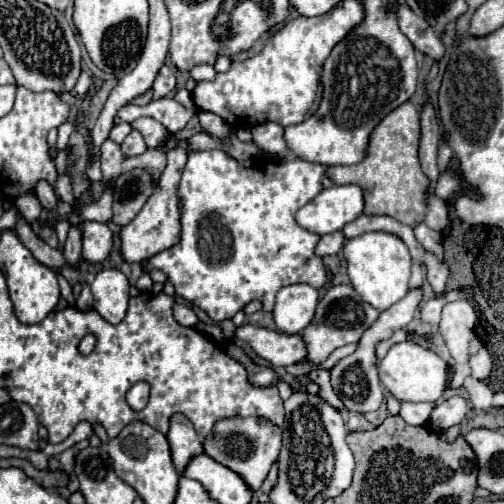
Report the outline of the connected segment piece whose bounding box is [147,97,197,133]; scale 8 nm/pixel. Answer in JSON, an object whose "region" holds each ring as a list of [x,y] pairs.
{"region":[[[171,97],[151,101],[147,105],[147,111],[149,111],[149,117],[163,123],[165,129],[169,129],[171,133],[179,133],[187,125],[187,121],[197,113],[197,109],[187,109]]]}

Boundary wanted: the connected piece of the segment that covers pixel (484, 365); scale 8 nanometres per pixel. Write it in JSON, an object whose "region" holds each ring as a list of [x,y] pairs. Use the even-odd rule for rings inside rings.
{"region":[[[483,347],[477,355],[473,355],[473,357],[471,357],[469,365],[471,365],[471,375],[473,375],[473,377],[477,377],[479,381],[489,379],[493,363],[491,363],[491,357],[489,357],[489,353],[487,353],[487,349],[485,349],[485,347]]]}

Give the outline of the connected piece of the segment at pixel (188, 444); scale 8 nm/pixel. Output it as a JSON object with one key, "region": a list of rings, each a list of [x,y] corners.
{"region":[[[181,413],[173,415],[173,419],[169,419],[167,441],[171,445],[171,457],[173,457],[173,465],[175,465],[177,473],[183,473],[183,469],[187,467],[191,457],[203,453],[203,443],[199,439],[199,435],[195,433],[189,419]]]}

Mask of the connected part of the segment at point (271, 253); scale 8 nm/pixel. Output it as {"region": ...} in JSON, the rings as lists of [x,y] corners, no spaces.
{"region":[[[221,149],[189,153],[189,161],[183,169],[183,177],[177,189],[181,209],[181,237],[171,249],[165,249],[147,259],[143,271],[149,273],[151,269],[161,269],[175,285],[177,295],[203,309],[215,323],[231,319],[237,311],[255,299],[263,303],[265,311],[271,311],[277,291],[285,285],[307,283],[315,289],[323,287],[327,283],[323,259],[313,253],[319,235],[295,223],[295,213],[299,207],[321,193],[323,173],[323,165],[303,159],[275,163],[263,157],[255,157],[241,163]]]}

